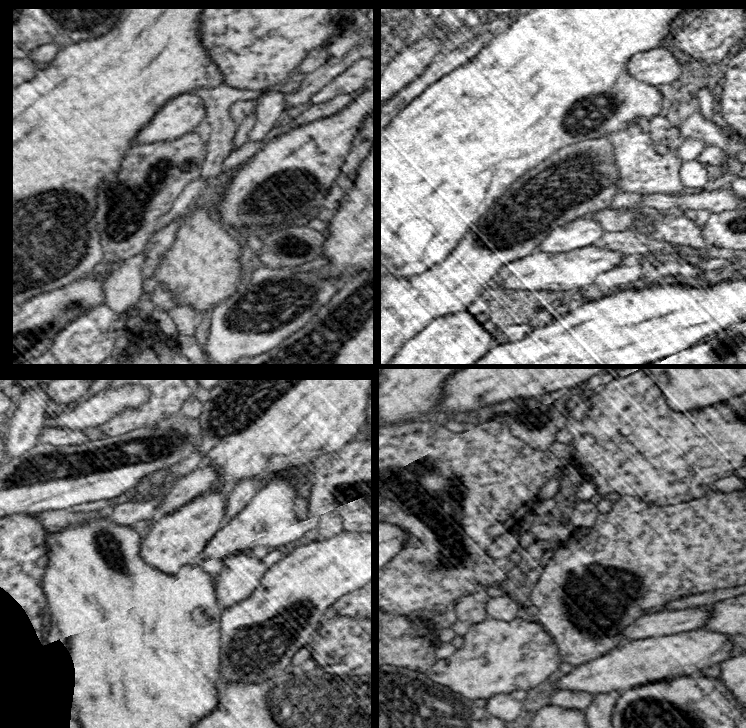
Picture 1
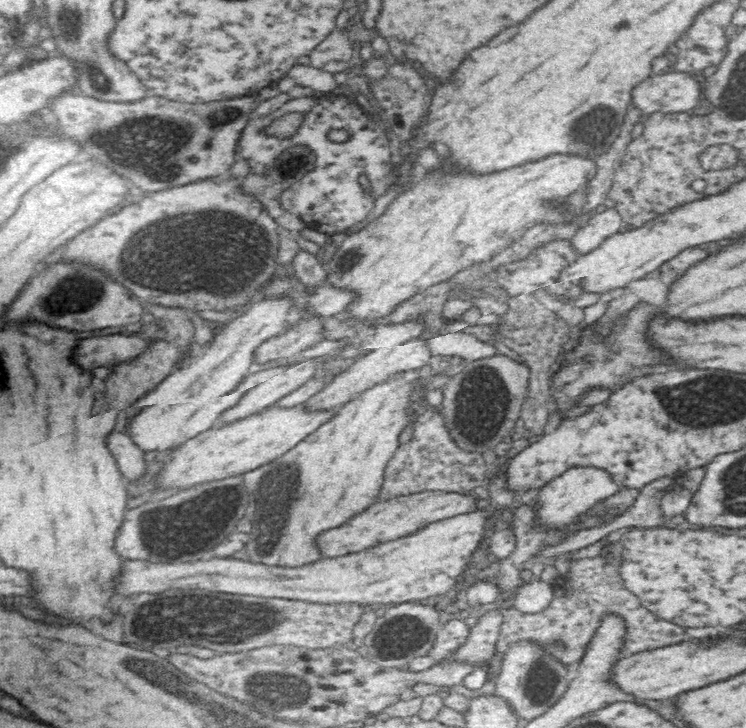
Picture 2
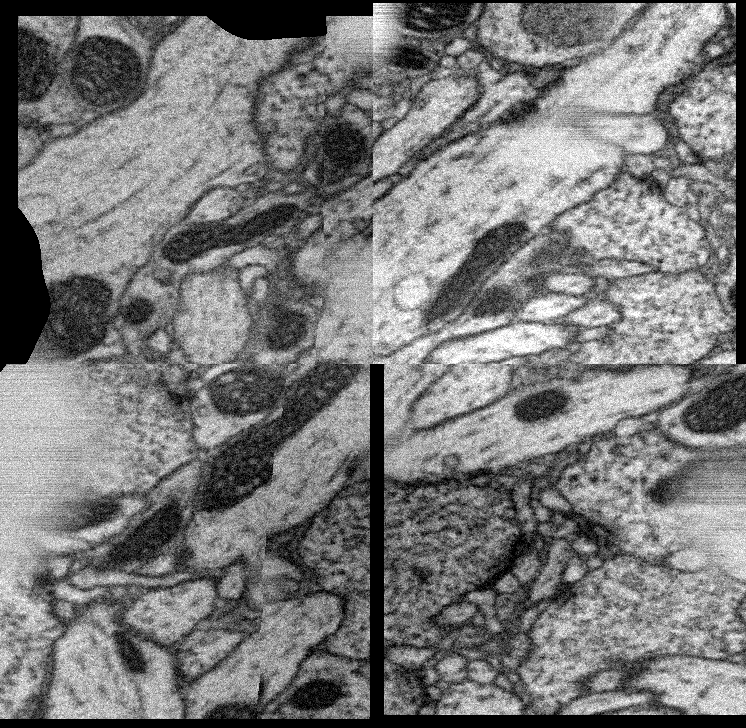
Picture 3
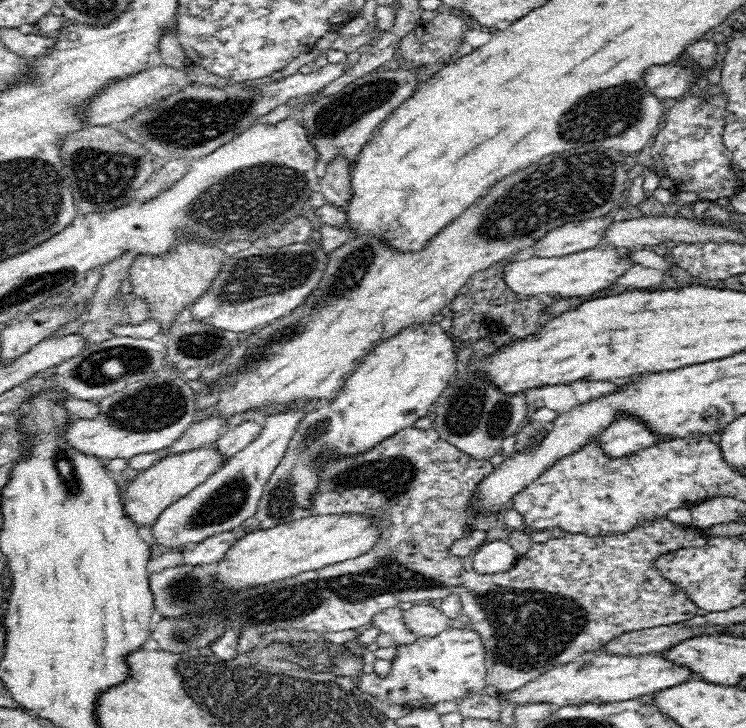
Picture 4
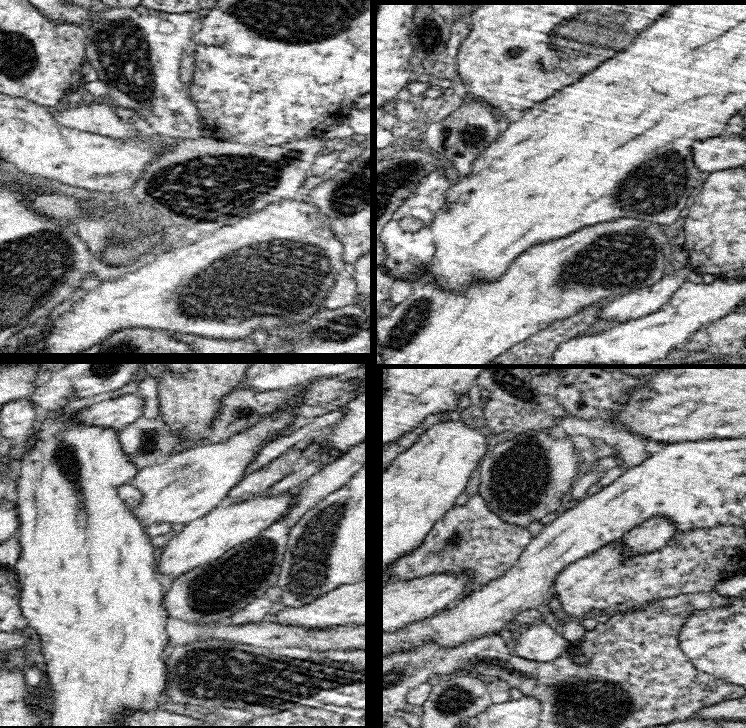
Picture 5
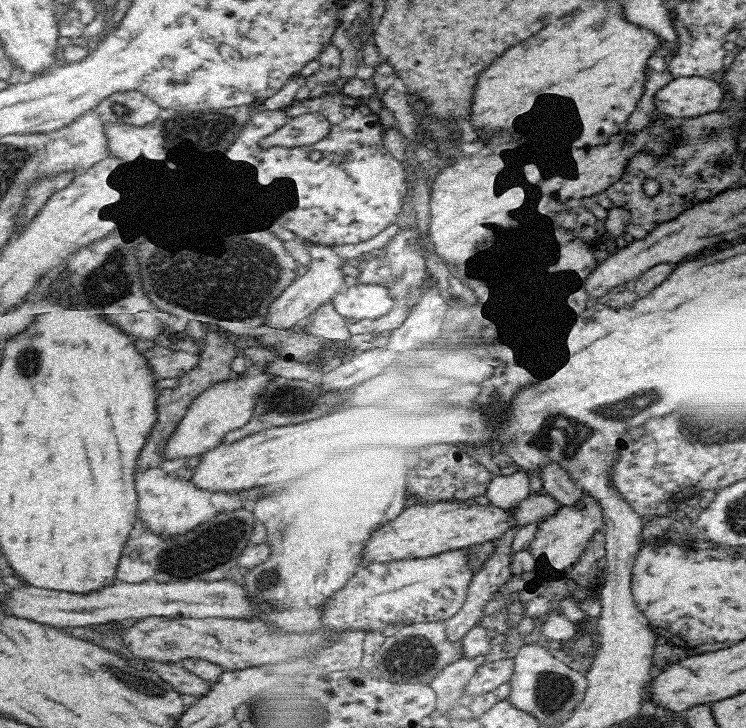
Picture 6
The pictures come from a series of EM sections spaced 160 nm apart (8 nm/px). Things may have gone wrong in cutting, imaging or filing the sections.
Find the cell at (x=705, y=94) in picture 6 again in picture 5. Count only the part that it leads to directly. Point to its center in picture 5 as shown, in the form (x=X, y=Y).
(x=720, y=153)

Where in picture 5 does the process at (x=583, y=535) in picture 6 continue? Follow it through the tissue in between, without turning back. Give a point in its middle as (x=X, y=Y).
(x=649, y=537)

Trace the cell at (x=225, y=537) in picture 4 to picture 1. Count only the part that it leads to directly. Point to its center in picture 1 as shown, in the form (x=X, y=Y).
(x=242, y=575)

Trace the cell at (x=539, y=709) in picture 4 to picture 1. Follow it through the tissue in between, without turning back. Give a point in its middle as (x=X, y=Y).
(x=599, y=714)

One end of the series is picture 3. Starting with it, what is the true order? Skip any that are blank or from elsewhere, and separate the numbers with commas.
3, 1, 4, 5, 2, 6

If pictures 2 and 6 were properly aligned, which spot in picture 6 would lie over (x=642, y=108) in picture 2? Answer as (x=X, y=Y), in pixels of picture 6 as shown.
(x=648, y=117)

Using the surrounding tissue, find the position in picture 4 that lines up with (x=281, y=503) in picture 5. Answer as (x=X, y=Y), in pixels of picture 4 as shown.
(x=258, y=431)

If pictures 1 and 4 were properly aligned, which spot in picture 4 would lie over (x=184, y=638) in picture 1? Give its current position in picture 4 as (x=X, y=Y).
(x=117, y=618)

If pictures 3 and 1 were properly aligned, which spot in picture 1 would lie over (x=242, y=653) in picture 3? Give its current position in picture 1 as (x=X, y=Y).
(x=267, y=582)

